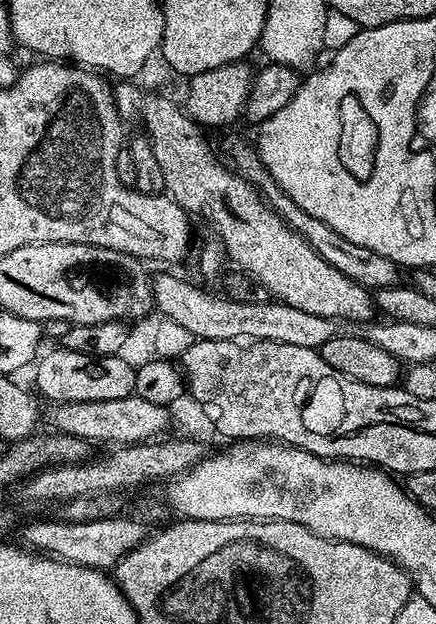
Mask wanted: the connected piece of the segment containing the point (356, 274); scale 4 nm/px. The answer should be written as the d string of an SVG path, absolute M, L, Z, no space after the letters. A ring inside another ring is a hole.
M254 145L233 147L229 162L246 182L250 182L262 194L263 199L277 211L287 226L298 232L313 247L317 256L321 256L321 260L325 260L325 264L337 268L337 272L349 276L349 280L361 284L372 292L384 290L400 281L401 270L393 260L381 256L378 252L373 252L373 248L361 248L361 244L352 244L351 241L345 240L345 236L333 232L333 228L329 228L329 224L321 224L321 220L317 220L317 216L309 216L309 212L297 208L297 204L293 204L291 197L279 187L270 172L263 167L263 161L255 151Z

